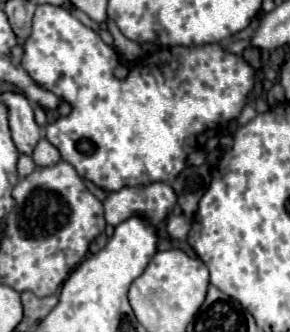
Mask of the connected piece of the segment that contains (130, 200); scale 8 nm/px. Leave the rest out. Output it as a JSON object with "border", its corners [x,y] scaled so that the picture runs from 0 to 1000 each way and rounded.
{"border":[[[524,551],[503,563],[428,563],[379,581],[359,605],[359,648],[379,678],[407,678],[469,636],[497,636],[524,672],[552,672],[593,636],[607,581],[572,551]]]}

